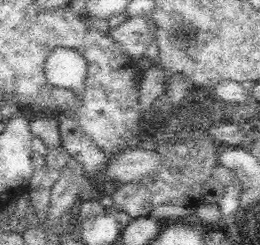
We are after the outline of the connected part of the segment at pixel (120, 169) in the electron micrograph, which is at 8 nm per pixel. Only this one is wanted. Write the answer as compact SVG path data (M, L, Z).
M134 144L106 162L106 180L110 182L138 182L142 176L148 176L160 166L160 156L152 150L134 148Z

